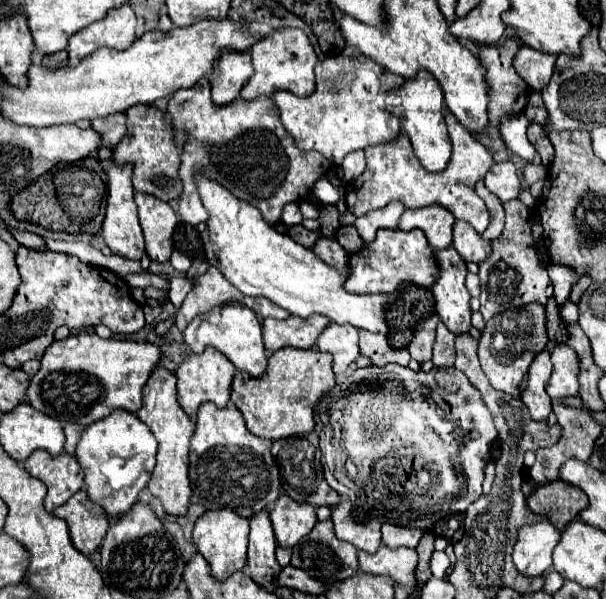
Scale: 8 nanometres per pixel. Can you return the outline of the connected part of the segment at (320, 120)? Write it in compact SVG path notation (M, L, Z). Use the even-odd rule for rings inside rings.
M346 47L340 55L324 59L320 63L320 75L316 77L316 91L302 99L292 97L292 93L274 93L274 103L280 109L282 125L294 137L302 151L318 151L332 165L342 165L342 159L352 153L372 145L392 143L402 133L400 119L390 111L380 109L374 99L378 93L396 89L404 85L406 79L388 73L382 65L374 63L362 55L356 47Z

